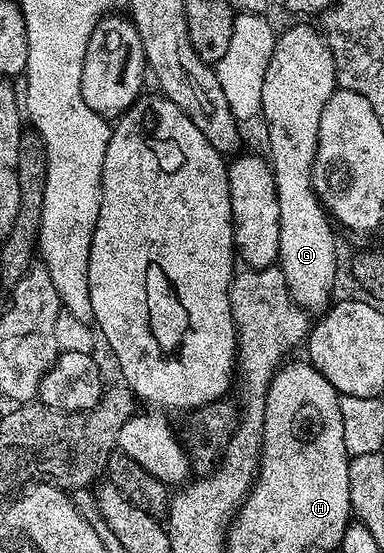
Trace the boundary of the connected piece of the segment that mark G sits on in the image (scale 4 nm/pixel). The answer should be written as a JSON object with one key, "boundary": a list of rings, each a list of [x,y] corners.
{"boundary":[[[290,26],[274,39],[272,60],[268,60],[268,72],[264,72],[261,121],[266,121],[266,142],[270,145],[268,161],[276,180],[276,200],[280,200],[280,252],[278,262],[284,272],[284,280],[292,292],[292,300],[307,312],[322,312],[331,305],[330,293],[338,278],[338,242],[334,239],[335,227],[314,191],[314,157],[320,132],[320,112],[334,94],[334,61],[325,38],[310,26]]]}

